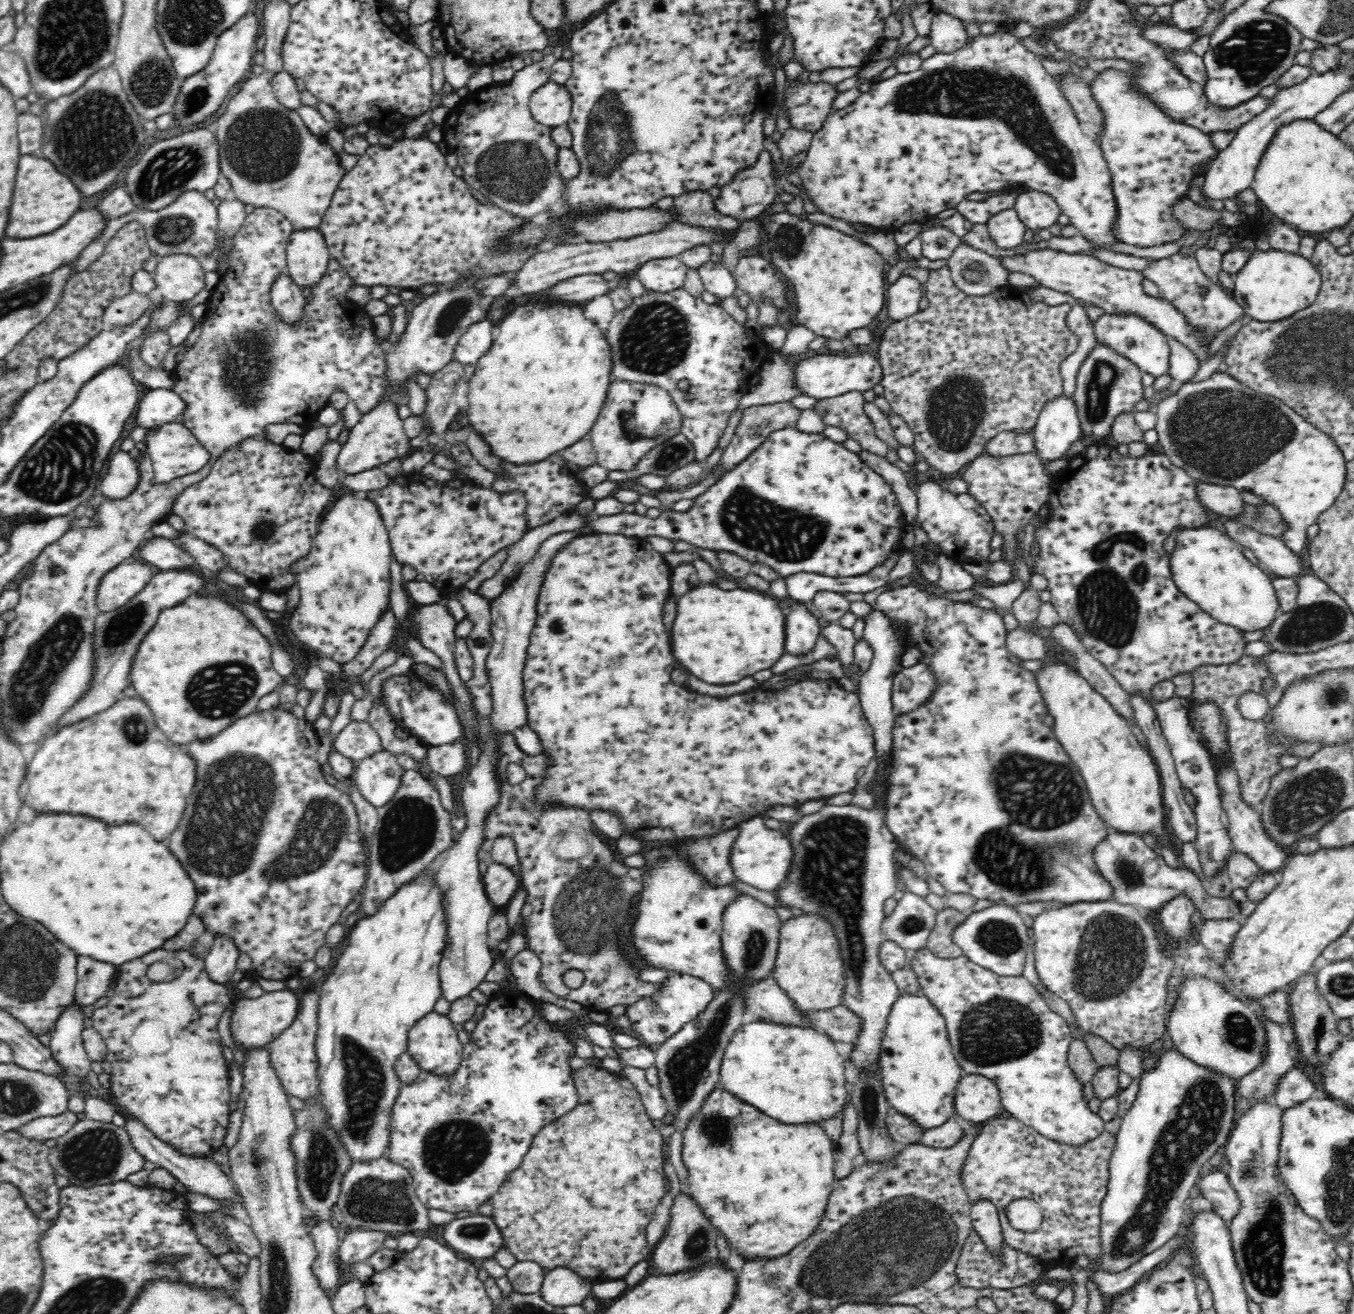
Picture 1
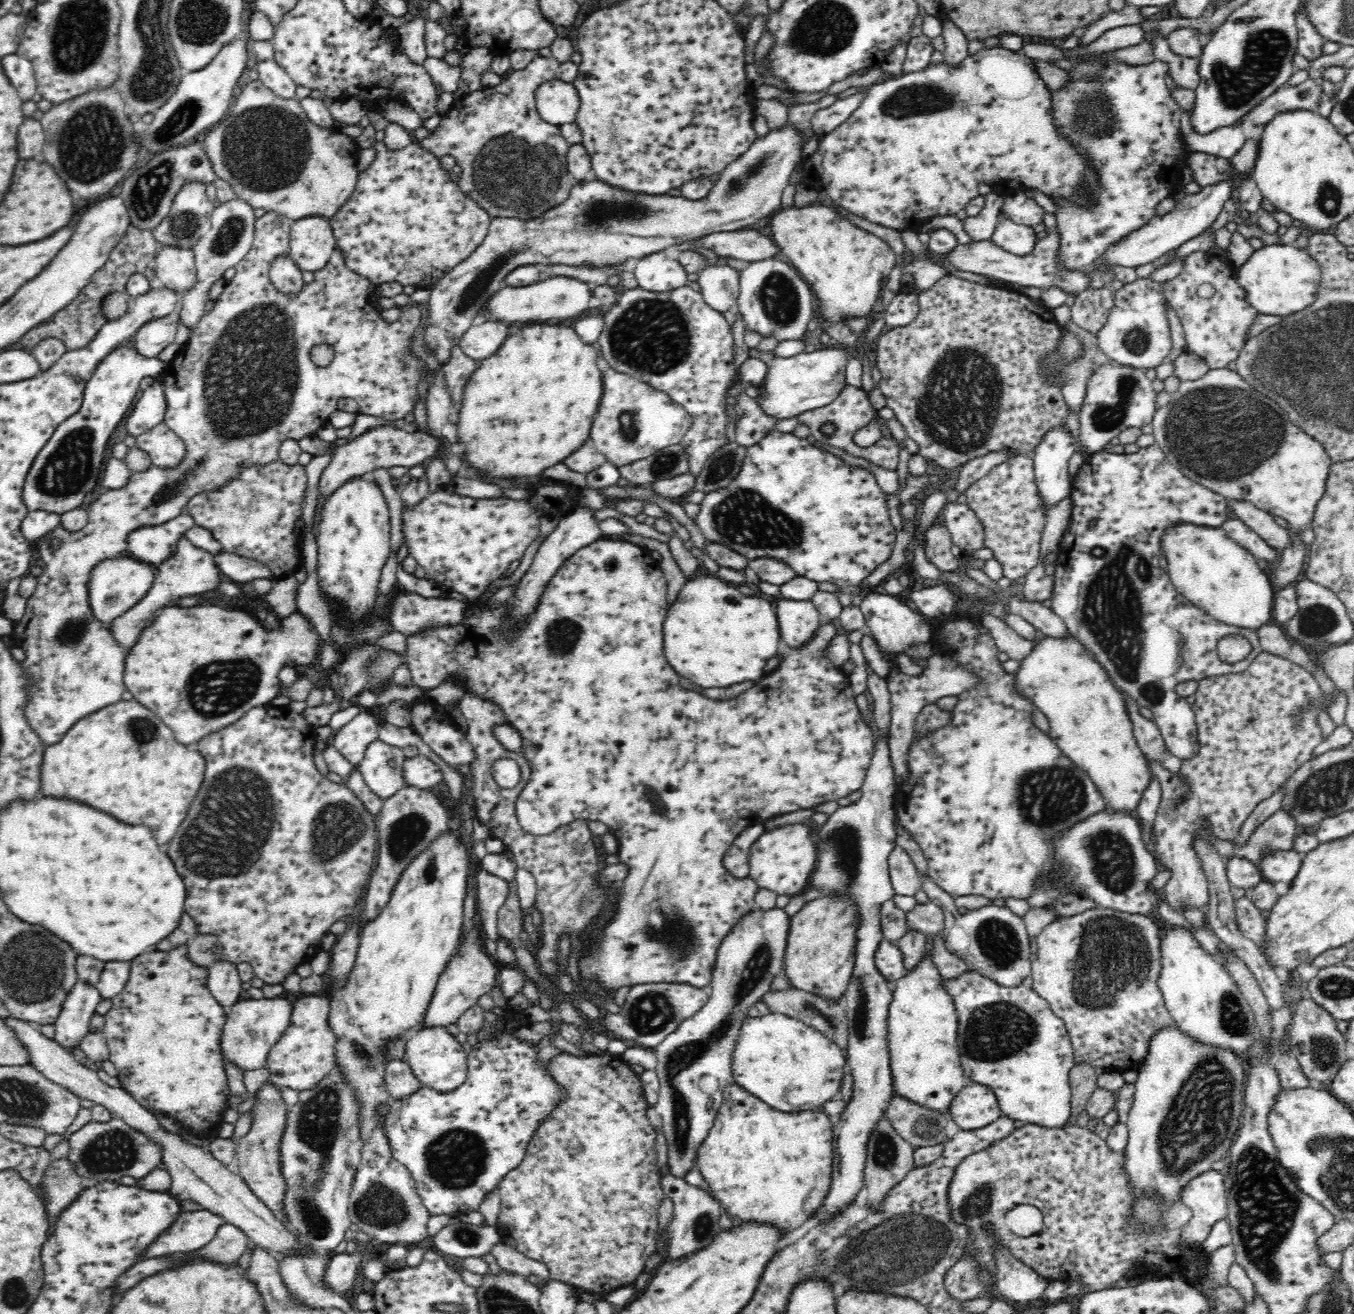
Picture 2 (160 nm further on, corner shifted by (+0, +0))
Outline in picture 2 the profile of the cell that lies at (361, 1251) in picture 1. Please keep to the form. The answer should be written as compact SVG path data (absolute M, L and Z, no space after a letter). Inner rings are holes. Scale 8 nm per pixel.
M359 1244L359 1248L352 1250L351 1254L348 1254L346 1250L339 1250L336 1254L334 1253L328 1259L326 1283L330 1288L334 1288L338 1294L346 1295L349 1294L354 1286L354 1279L356 1278L356 1270L360 1266L364 1266L364 1256L366 1252L363 1250L363 1245Z

